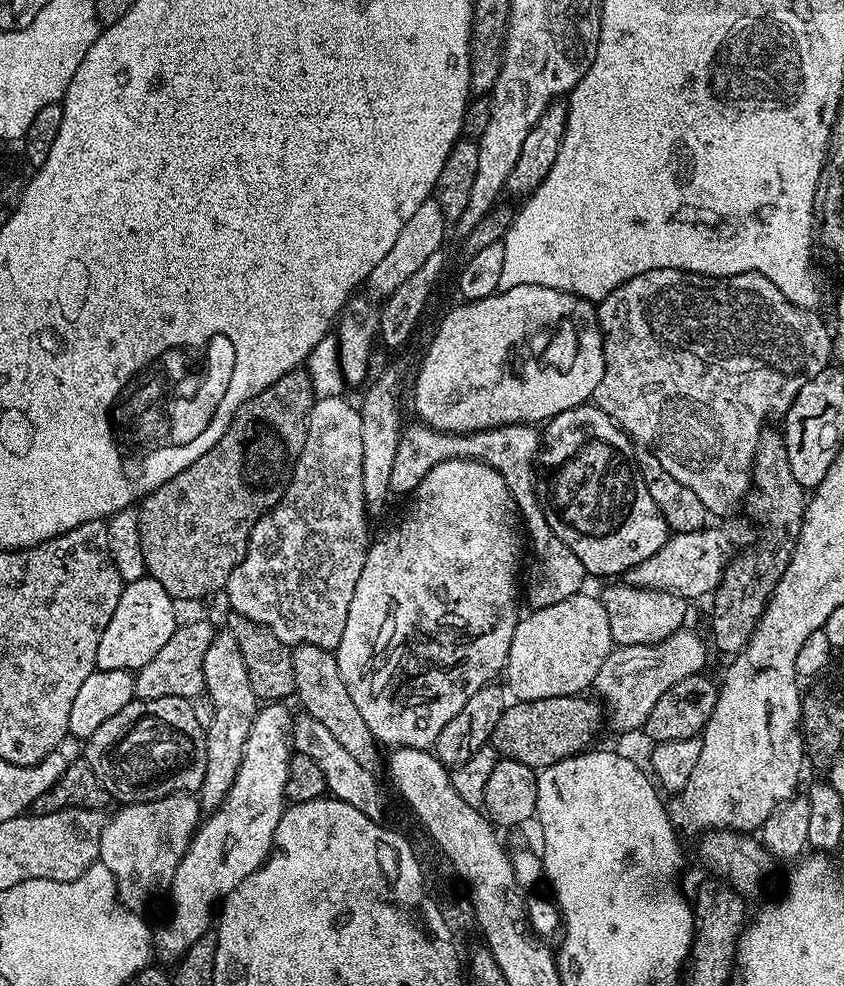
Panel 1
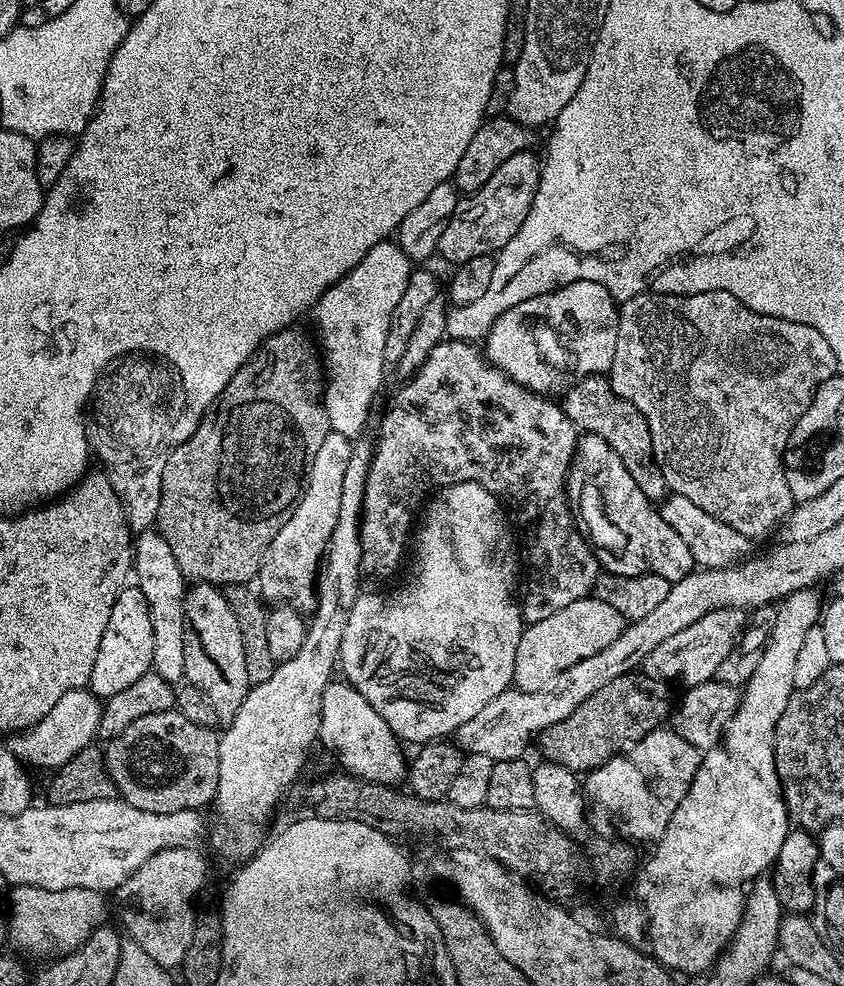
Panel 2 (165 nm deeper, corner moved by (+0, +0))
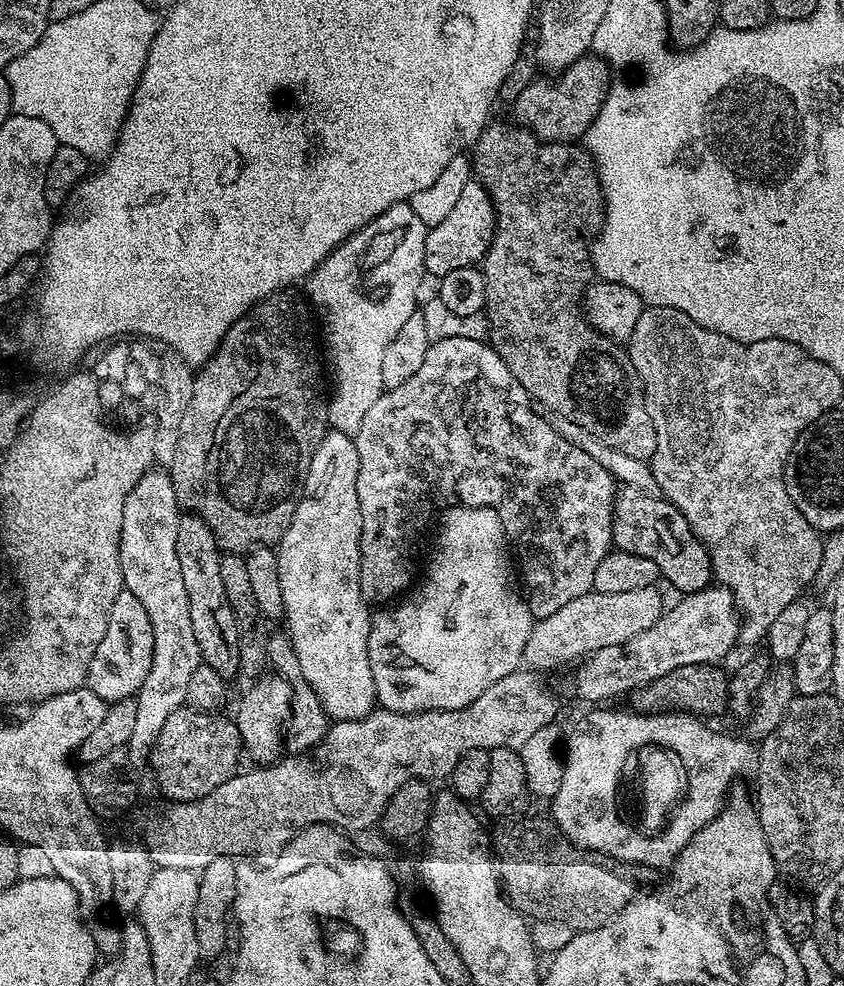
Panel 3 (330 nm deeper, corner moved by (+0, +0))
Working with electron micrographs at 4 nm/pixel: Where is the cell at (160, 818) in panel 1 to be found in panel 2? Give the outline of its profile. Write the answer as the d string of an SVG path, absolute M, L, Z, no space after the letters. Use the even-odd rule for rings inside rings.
M164 848L154 858L146 858L134 874L130 874L115 889L116 912L128 931L127 939L142 946L158 966L176 970L183 965L186 950L190 950L190 938L194 938L194 922L198 911L192 903L204 884L208 868L202 857L191 848Z

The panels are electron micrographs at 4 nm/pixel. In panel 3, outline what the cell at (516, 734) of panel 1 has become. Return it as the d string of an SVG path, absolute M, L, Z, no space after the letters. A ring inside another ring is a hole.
M695 664L694 666L678 666L678 670L670 670L670 674L662 674L653 684L644 684L630 693L631 711L636 714L687 714L697 718L716 716L728 707L729 673L723 672L720 664Z

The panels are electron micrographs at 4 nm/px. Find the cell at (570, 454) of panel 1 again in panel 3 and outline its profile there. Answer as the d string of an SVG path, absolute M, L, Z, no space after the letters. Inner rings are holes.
M625 486L617 491L616 501L612 503L612 542L621 552L629 552L630 554L638 554L642 558L650 558L650 562L654 562L654 566L658 566L661 577L663 577L665 581L668 579L669 582L677 588L677 593L687 594L690 592L700 592L702 589L709 587L709 585L713 583L714 577L712 574L712 563L708 557L708 547L696 537L694 530L690 530L690 522L686 522L684 515L682 515L670 501L664 499L658 494L652 495L650 493L644 493L642 490Z

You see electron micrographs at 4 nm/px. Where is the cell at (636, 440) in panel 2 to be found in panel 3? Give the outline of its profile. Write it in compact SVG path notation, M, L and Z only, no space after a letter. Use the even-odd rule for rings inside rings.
M489 123L488 127L484 129L484 133L476 139L474 151L470 156L475 179L479 180L480 185L488 191L488 195L492 198L492 205L496 208L494 238L482 261L482 271L486 278L484 312L488 322L487 343L491 344L494 351L499 354L502 362L506 362L506 366L510 366L510 374L514 374L514 378L518 378L518 382L528 391L529 397L537 405L541 404L541 406L539 405L541 409L549 408L553 412L553 417L568 419L588 431L598 442L605 443L614 450L620 450L623 454L630 455L631 458L651 461L652 455L656 453L656 431L644 401L644 386L640 382L640 375L634 370L634 362L628 357L627 347L608 336L603 336L597 328L593 328L592 323L584 315L582 307L584 293L588 291L589 284L594 280L589 238L595 237L604 222L604 192L600 189L600 175L596 173L596 163L592 160L592 155L588 152L587 147L581 146L579 143L551 144L545 140L539 140L527 128L521 128L519 123L511 123Z

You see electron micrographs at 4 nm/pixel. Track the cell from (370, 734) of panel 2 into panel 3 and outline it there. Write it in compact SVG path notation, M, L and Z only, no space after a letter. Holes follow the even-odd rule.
M329 430L322 438L322 442L310 462L310 470L304 479L304 495L300 497L298 506L294 510L294 518L290 518L290 526L276 548L276 557L278 558L278 582L282 586L282 602L284 603L283 623L288 624L286 634L292 642L292 649L296 655L296 668L298 673L300 672L299 679L310 685L314 690L314 694L318 694L318 698L324 707L324 713L332 722L337 720L361 720L366 718L366 714L375 712L378 707L376 691L374 690L374 674L370 674L370 654L368 653L368 639L370 638L373 613L370 611L368 601L362 598L362 590L360 589L361 538L362 510L358 506L358 450L356 449L356 441L346 434Z

